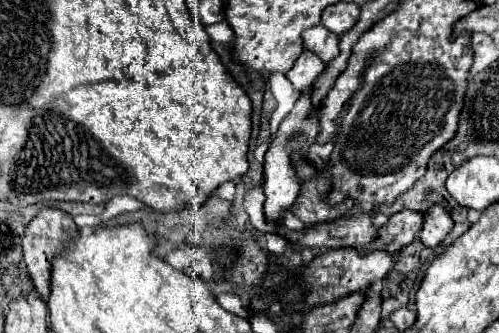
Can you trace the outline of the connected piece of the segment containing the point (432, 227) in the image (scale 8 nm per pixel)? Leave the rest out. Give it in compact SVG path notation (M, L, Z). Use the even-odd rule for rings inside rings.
M434 205L432 209L428 209L424 213L424 227L420 231L420 241L426 247L436 249L446 239L446 235L452 231L452 227L454 227L454 221L452 221L450 213L444 211L442 207Z

